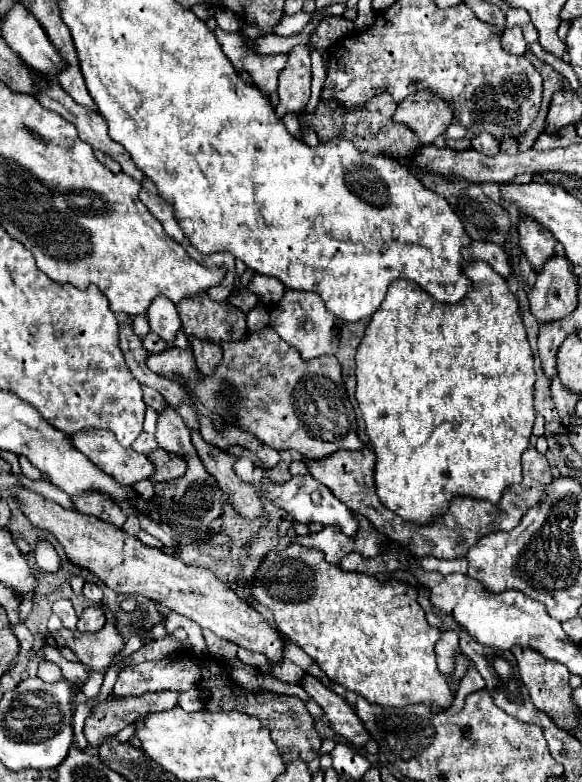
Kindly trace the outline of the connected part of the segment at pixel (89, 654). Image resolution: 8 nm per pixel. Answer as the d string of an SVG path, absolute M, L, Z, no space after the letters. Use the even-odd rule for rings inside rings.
M109 615L107 623L101 631L95 633L79 633L77 629L61 629L53 635L57 645L71 647L77 659L93 671L105 671L113 665L113 659L123 651L125 639L115 627L115 619Z

